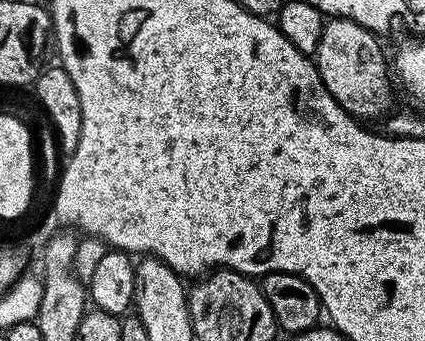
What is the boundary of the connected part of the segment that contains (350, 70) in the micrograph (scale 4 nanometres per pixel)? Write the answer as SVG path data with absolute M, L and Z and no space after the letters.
M331 17L323 23L320 44L318 44L314 55L317 72L320 74L325 88L332 94L332 98L336 98L336 102L346 113L362 122L370 122L366 120L376 118L382 113L382 115L385 115L390 102L391 77L388 60L387 57L385 60L382 48L377 40L379 39L375 33L360 26L353 19Z

